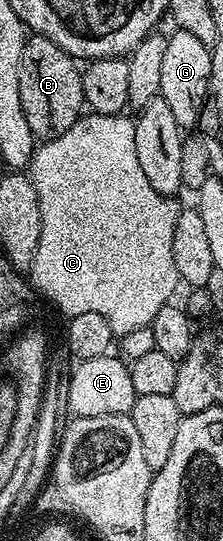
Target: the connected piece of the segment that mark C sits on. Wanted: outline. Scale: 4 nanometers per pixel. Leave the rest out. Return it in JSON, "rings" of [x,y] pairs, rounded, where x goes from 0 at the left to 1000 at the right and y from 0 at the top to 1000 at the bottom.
{"rings":[[[372,209],[363,218],[287,244],[247,255],[211,255],[157,275],[135,290],[126,327],[161,348],[161,370],[179,370],[179,458],[161,458],[161,481],[126,501],[130,519],[148,534],[175,545],[188,543],[242,566],[265,566],[296,584],[327,584],[359,577],[448,577],[466,591],[502,606],[516,621],[561,621],[574,614],[610,614],[610,606],[668,603],[673,593],[767,556],[780,534],[807,529],[785,482],[771,477],[771,433],[785,427],[789,407],[807,390],[803,377],[780,375],[776,364],[700,355],[682,340],[646,327],[646,316],[628,312],[628,288],[610,288],[610,237],[601,218],[561,209],[543,211],[426,211]]]}

